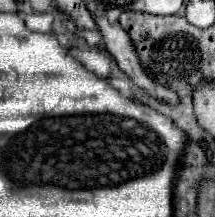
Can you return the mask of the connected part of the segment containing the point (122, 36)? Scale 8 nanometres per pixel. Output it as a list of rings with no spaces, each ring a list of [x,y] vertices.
[[[94,16],[94,20],[96,20],[98,30],[104,38],[106,50],[116,58],[120,70],[124,70],[134,80],[134,84],[140,86],[142,90],[146,90],[150,96],[156,96],[158,100],[162,100],[166,104],[176,104],[178,94],[174,90],[164,88],[160,84],[154,84],[154,80],[146,76],[146,72],[142,68],[142,62],[138,58],[136,46],[130,40],[130,34],[118,22],[110,24],[106,16]]]

